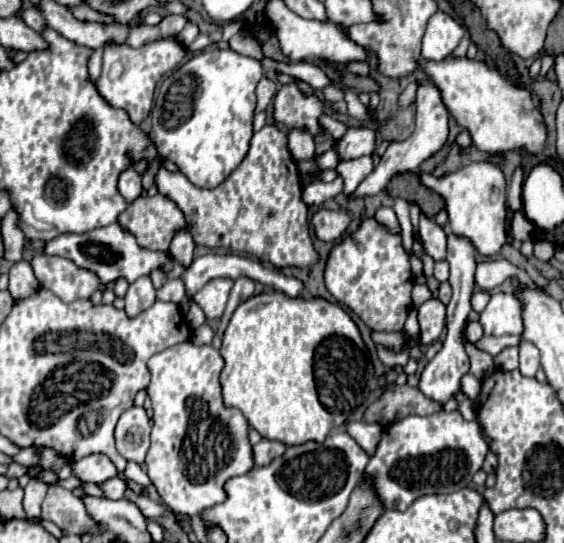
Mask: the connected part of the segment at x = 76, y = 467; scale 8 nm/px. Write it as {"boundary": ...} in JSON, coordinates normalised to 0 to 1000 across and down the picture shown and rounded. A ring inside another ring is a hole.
{"boundary":[[[161,836],[161,840],[151,840],[126,855],[129,855],[126,858],[129,877],[137,877],[144,888],[179,895],[186,884],[207,877],[207,862],[200,858],[200,851],[193,843],[186,843],[186,836]]]}

